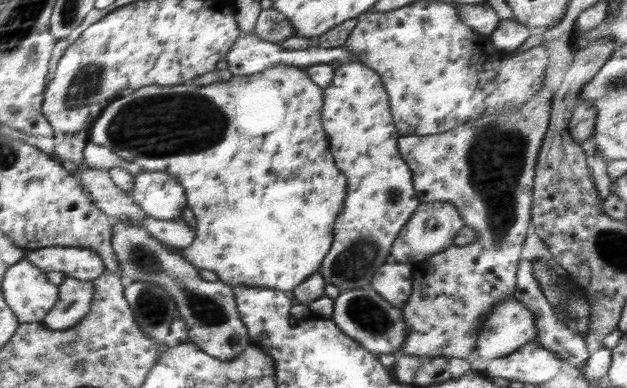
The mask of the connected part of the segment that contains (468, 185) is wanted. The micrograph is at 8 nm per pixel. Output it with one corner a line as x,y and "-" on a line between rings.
560,72
546,75
537,95
514,113
481,114
478,118
442,134
401,136
401,156
413,171
413,189
420,201
452,203
461,212
466,226
477,232
477,239
465,246
450,246
441,255
412,264
413,294
407,305
401,309
406,323
406,338
400,346
399,356
465,359
466,356
473,355
482,325
485,325
482,319
488,309
494,303
501,304
504,300
512,299
514,285
517,285
518,259
522,247
520,243
528,233
538,154
544,145
545,134
549,131
552,119
550,112
553,93
563,78

